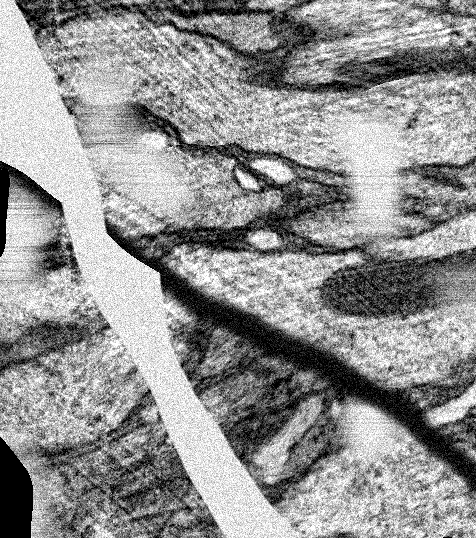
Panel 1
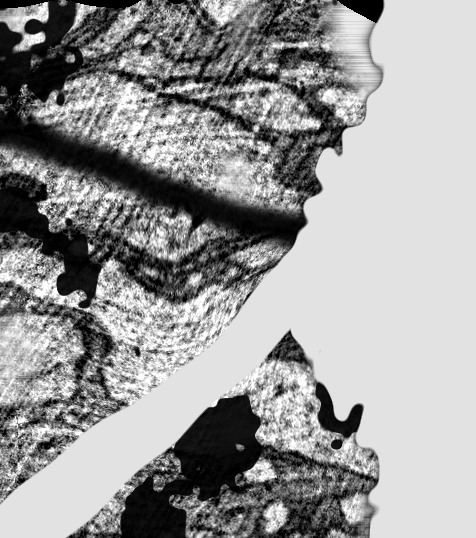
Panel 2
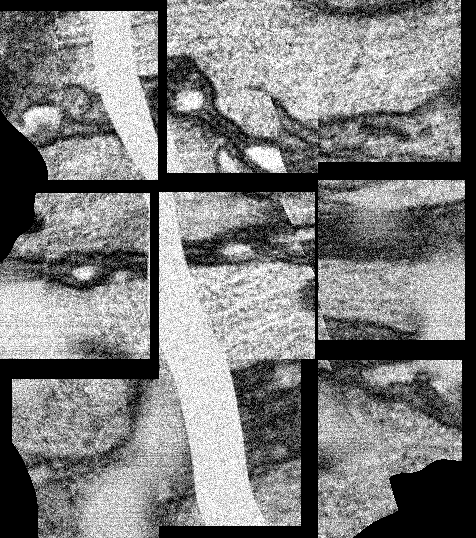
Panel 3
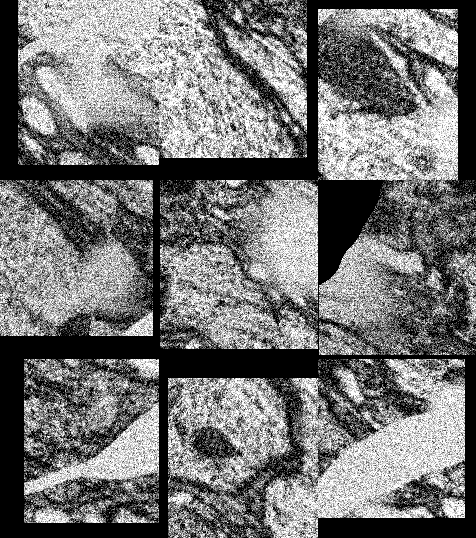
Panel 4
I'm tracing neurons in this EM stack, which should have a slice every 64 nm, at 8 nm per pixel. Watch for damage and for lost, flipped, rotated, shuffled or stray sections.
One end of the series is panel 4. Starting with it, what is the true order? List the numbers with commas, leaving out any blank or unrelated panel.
4, 2, 3, 1

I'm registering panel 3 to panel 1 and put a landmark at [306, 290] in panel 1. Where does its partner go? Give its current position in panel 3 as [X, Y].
[283, 295]

